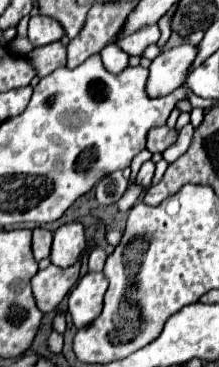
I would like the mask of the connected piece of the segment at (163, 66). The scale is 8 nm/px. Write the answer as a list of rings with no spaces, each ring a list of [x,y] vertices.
[[[181,43],[161,53],[157,59],[153,59],[149,67],[151,73],[147,81],[147,93],[151,97],[163,97],[181,87],[189,75],[195,57],[197,57],[197,45]]]

